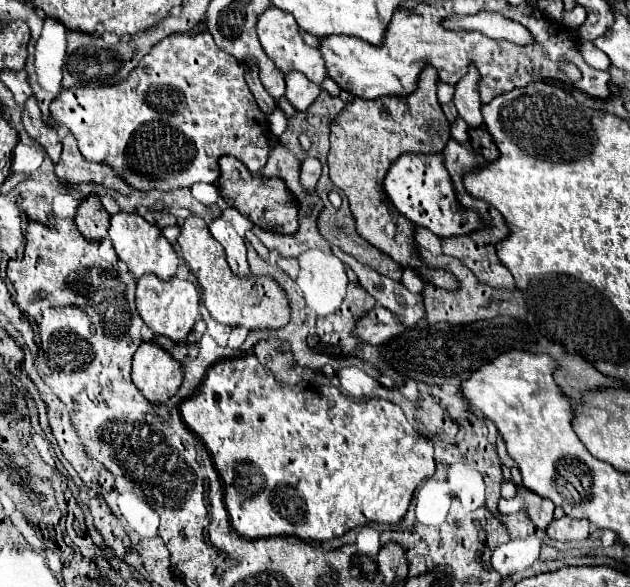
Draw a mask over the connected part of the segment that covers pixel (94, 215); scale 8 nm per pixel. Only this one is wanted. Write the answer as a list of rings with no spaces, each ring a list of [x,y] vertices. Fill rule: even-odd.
[[[89,196],[79,204],[75,224],[83,234],[83,238],[89,242],[99,242],[105,238],[109,230],[109,214],[103,210],[97,196]]]

